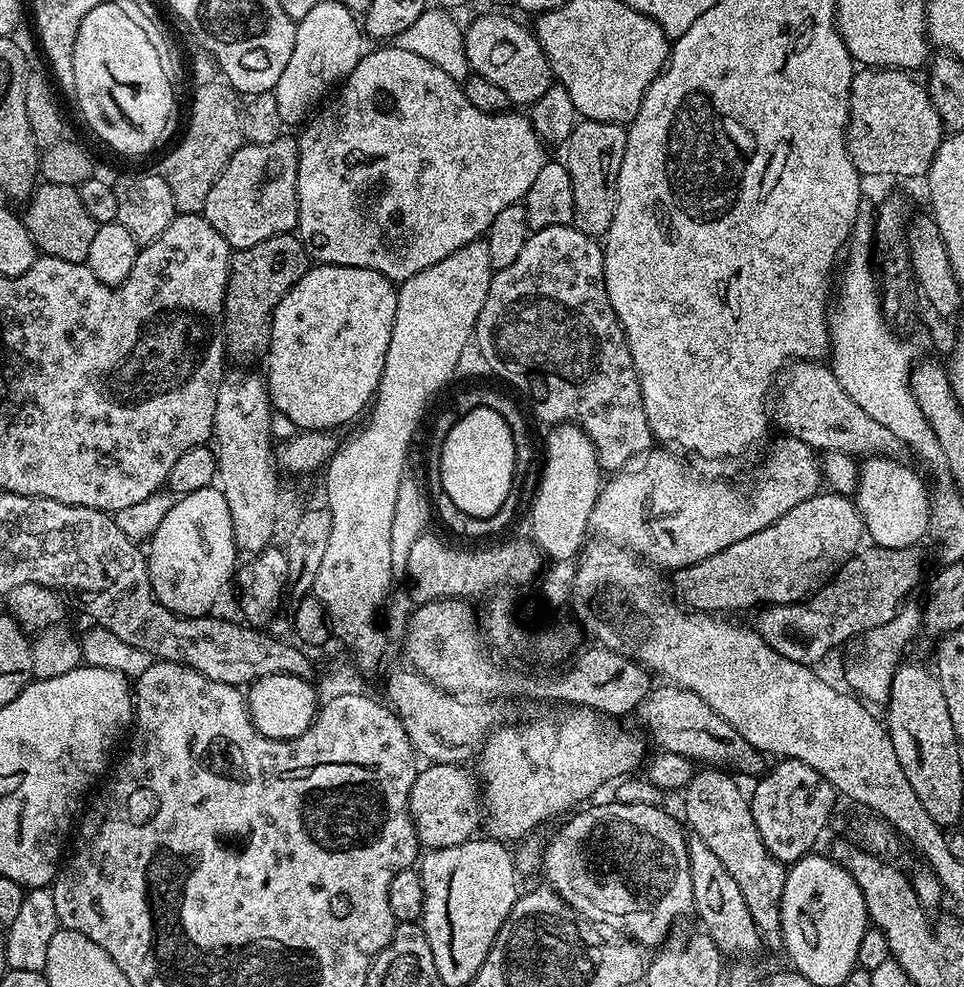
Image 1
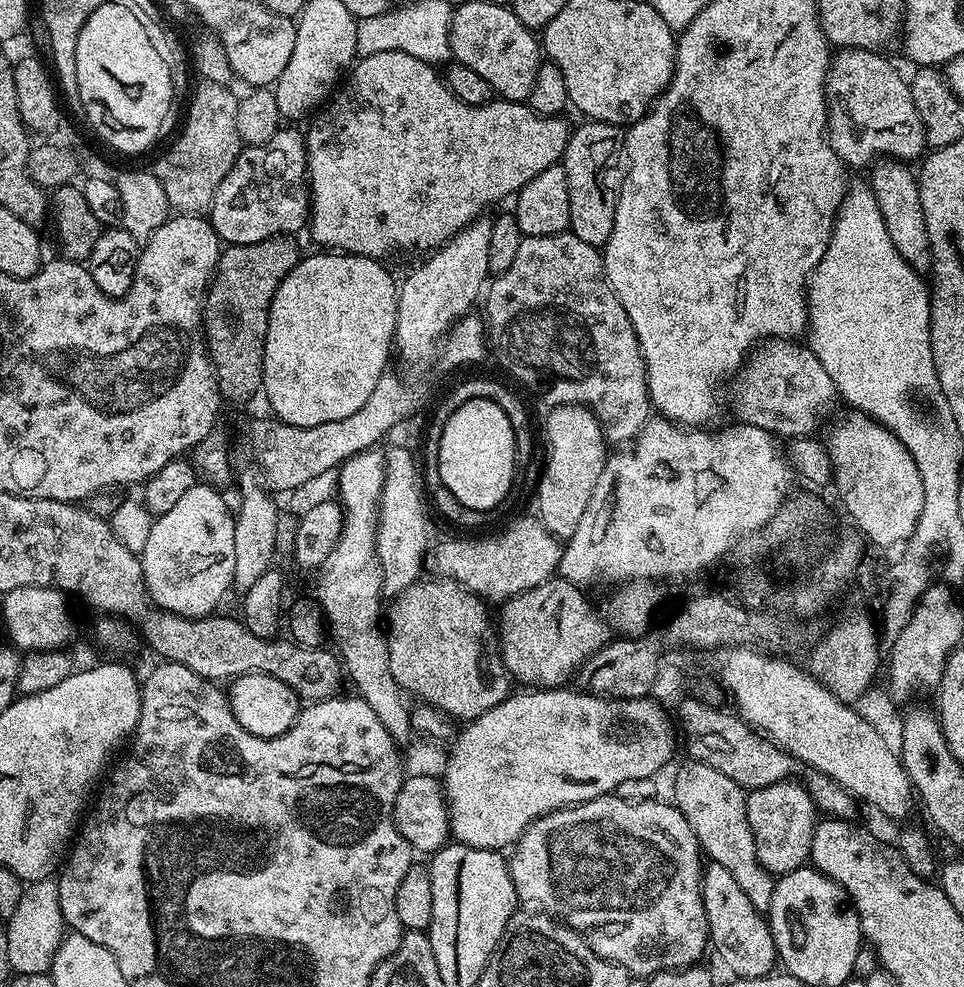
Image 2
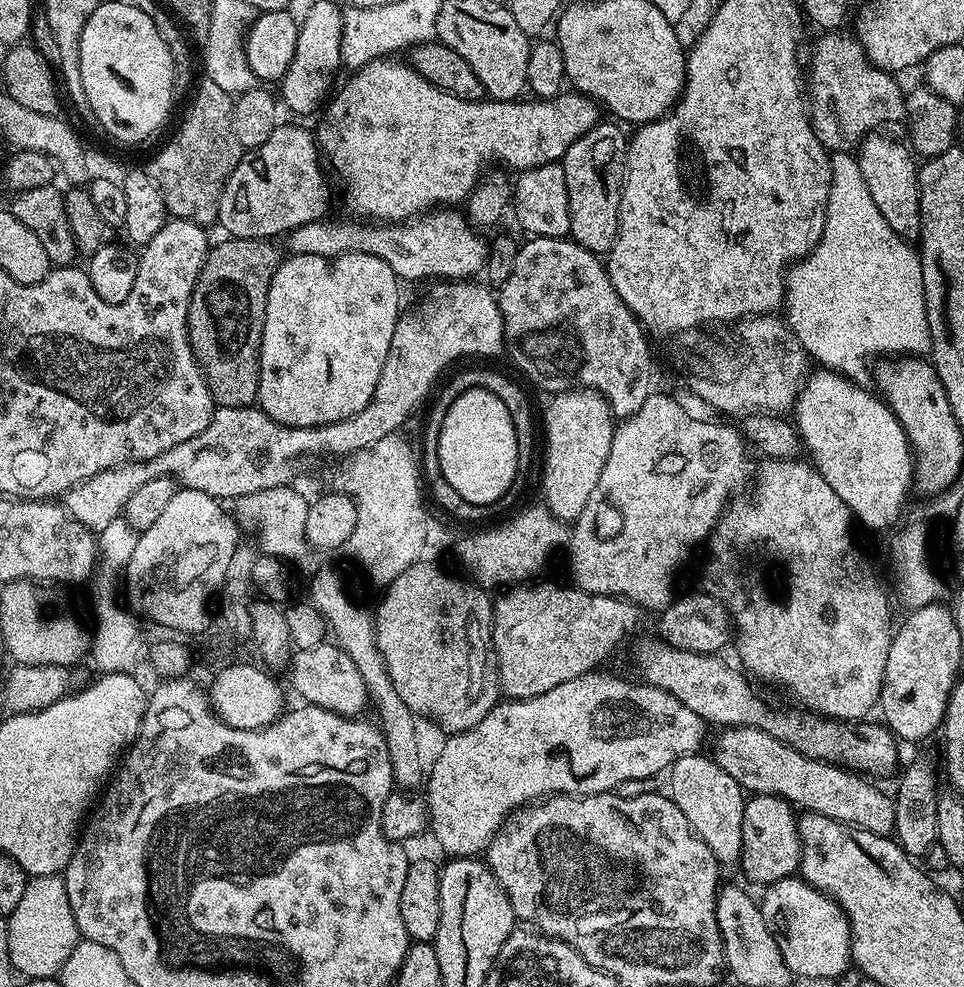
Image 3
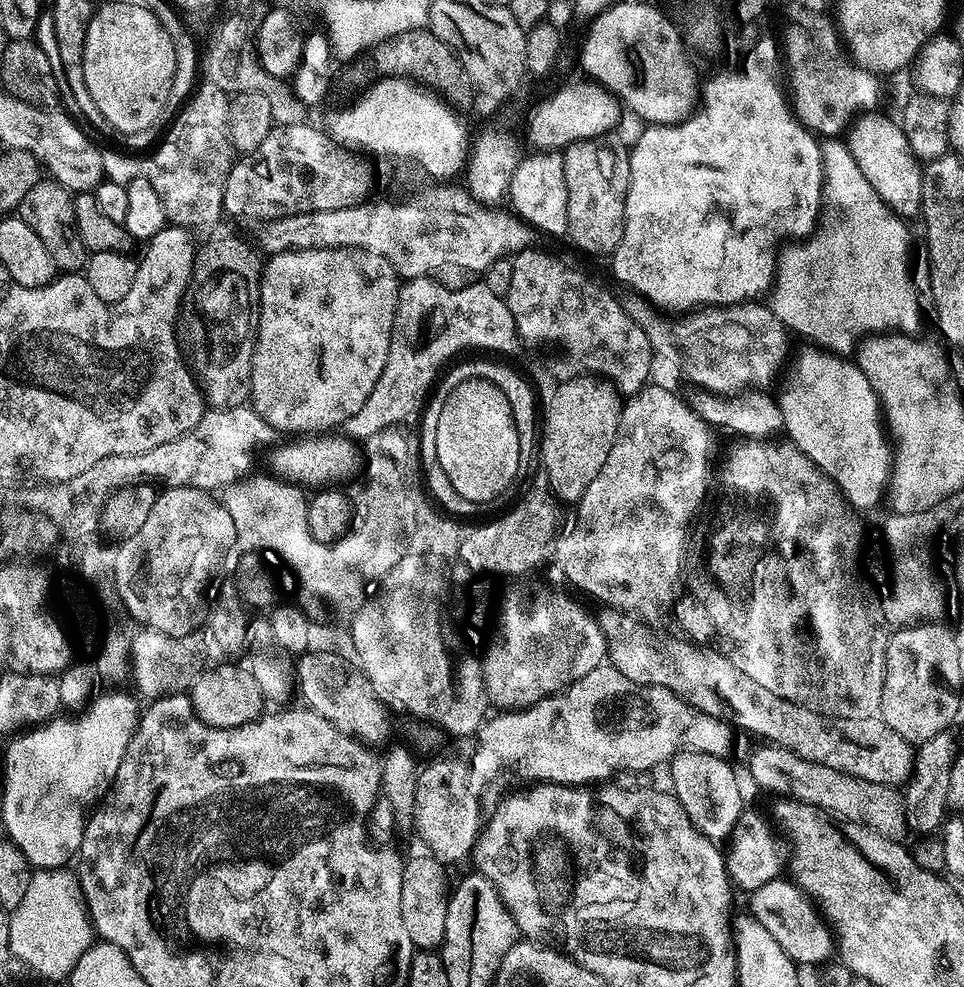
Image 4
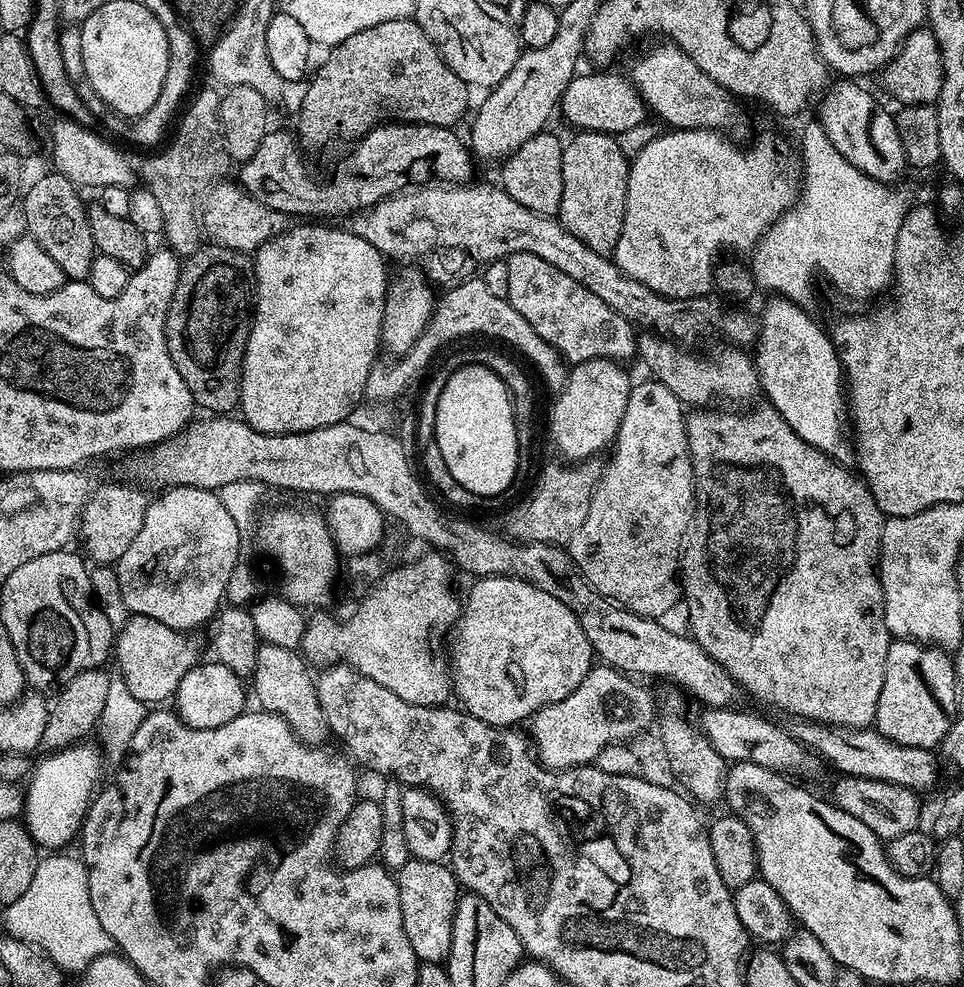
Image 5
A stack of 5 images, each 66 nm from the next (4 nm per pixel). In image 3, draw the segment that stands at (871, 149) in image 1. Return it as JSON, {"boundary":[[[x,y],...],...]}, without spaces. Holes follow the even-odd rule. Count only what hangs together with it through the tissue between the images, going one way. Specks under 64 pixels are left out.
{"boundary":[[[836,34],[833,40],[828,40],[820,49],[816,52],[816,57],[812,60],[812,65],[807,65],[806,68],[806,107],[808,109],[809,117],[812,121],[812,128],[816,132],[816,136],[819,138],[820,143],[824,145],[825,148],[829,150],[835,150],[838,152],[846,152],[852,149],[855,149],[859,145],[860,141],[864,139],[866,133],[869,130],[879,129],[880,124],[892,124],[895,120],[903,121],[905,119],[906,113],[904,110],[904,102],[906,99],[905,89],[900,89],[900,84],[895,75],[891,72],[884,72],[881,68],[875,68],[874,65],[868,61],[868,56],[864,53],[864,49],[861,48],[859,41],[854,39],[851,35],[840,36],[844,34]]]}

